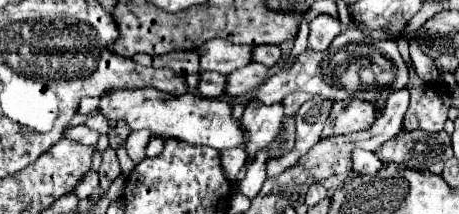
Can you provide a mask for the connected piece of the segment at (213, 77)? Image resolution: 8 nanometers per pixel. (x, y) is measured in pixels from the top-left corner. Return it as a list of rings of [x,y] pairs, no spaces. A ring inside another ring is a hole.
[[[205,71],[199,83],[199,93],[203,93],[203,97],[221,97],[223,89],[227,87],[227,77],[219,75],[219,73],[211,73]]]

